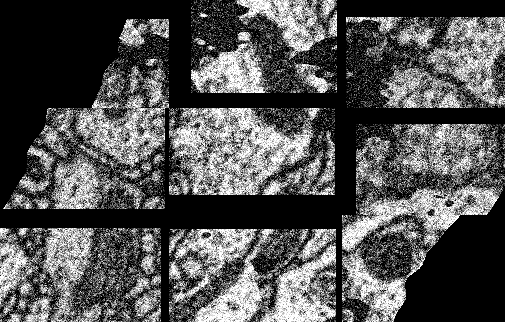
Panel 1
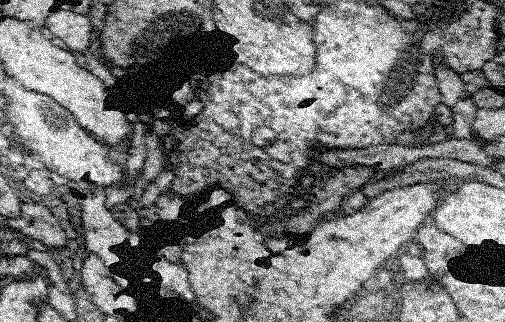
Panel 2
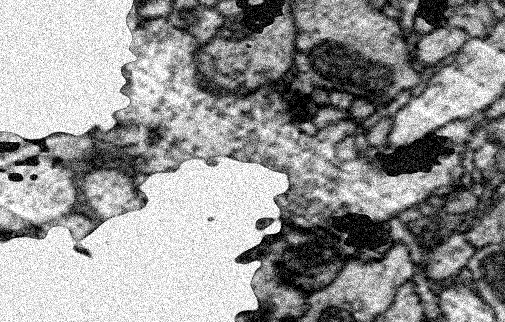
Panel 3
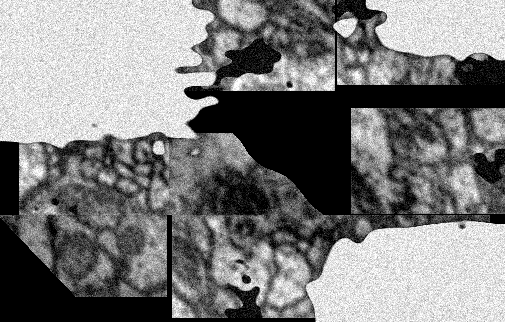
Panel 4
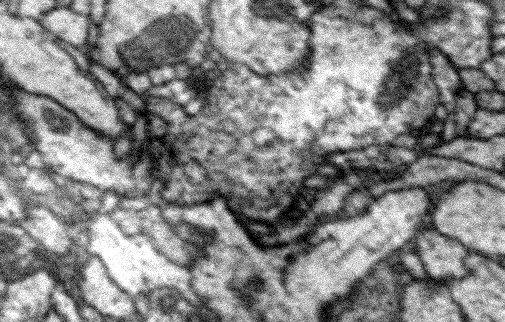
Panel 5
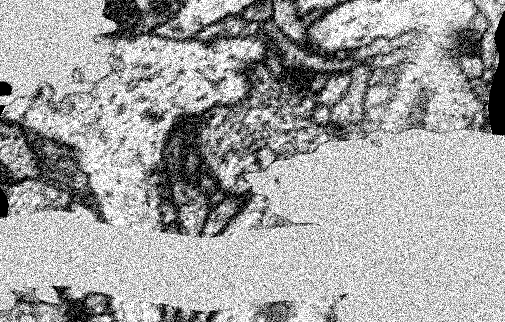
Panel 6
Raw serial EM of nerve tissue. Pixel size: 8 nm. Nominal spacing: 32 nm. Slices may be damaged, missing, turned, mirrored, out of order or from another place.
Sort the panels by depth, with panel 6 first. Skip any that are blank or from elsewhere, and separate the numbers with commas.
6, 2, 5, 3, 4, 1

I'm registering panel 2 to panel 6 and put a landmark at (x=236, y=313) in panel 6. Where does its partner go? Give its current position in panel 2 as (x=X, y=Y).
(x=351, y=125)

